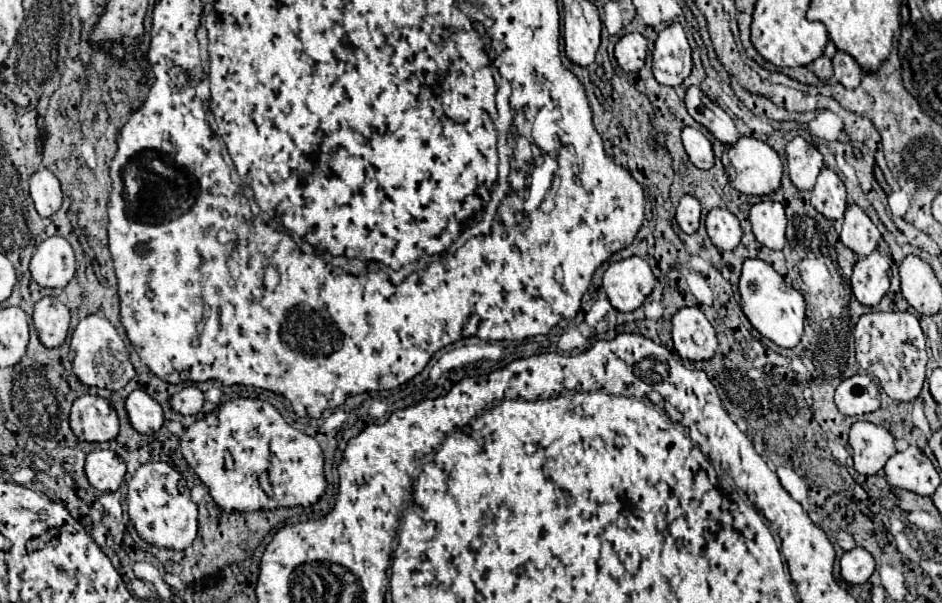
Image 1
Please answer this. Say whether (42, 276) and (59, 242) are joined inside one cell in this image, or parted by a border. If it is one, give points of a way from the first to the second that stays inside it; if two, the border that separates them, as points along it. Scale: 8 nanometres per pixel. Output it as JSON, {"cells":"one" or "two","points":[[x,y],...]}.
{"cells":"one","points":[[51,259]]}

